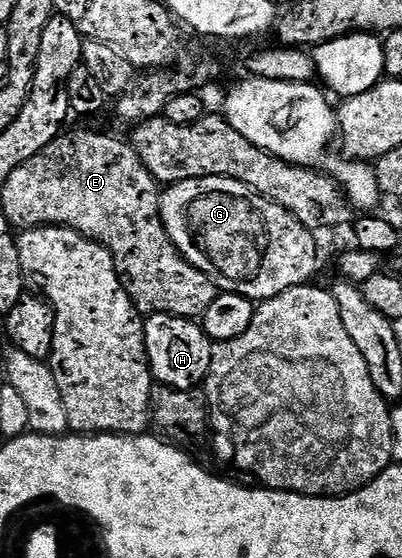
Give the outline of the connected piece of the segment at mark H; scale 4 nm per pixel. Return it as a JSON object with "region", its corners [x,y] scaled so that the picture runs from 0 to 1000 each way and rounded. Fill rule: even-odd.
{"region":[[[386,563],[361,573],[361,625],[391,688],[468,703],[498,697],[525,663],[530,618],[498,579],[468,566]]]}

